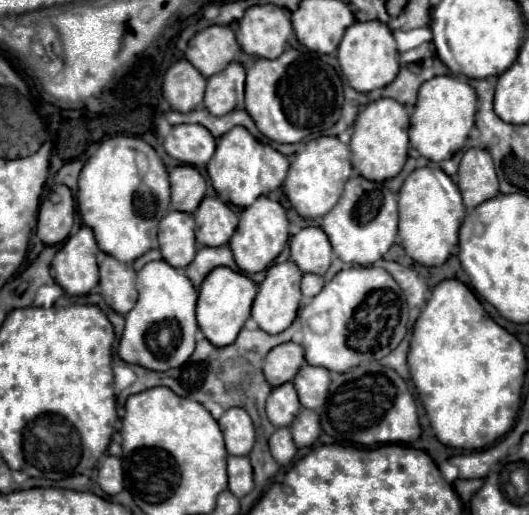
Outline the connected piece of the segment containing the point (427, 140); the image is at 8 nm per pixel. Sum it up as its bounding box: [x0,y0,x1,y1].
[409,75,477,161]

